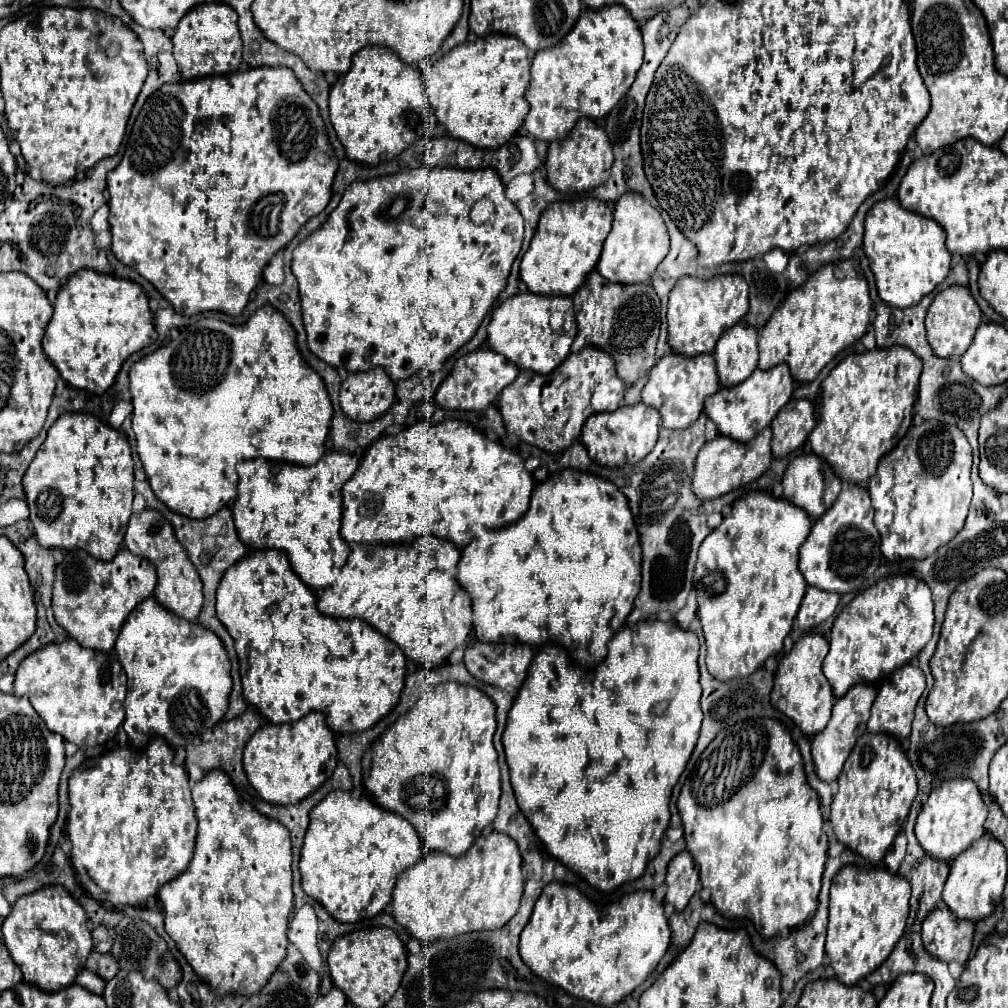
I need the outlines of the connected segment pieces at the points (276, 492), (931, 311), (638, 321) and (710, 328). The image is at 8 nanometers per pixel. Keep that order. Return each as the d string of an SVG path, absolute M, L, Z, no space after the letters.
M328 452L324 458L320 458L314 466L308 466L304 472L304 466L298 464L284 464L278 460L244 460L236 466L240 482L238 482L238 496L232 506L234 526L238 530L240 542L254 550L282 550L288 554L292 570L308 584L308 588L320 592L330 586L330 578L336 570L340 570L350 554L350 546L340 536L340 520L342 520L342 486L350 480L350 476L358 468L358 458L354 454L342 454L342 452Z
M950 286L942 292L936 294L934 302L928 308L926 314L926 338L928 344L932 346L934 354L940 358L952 358L952 356L962 356L966 348L970 346L976 328L980 326L982 312L972 298L970 290L966 286Z
M594 270L576 290L572 302L578 322L578 336L572 342L572 352L582 350L584 346L604 350L614 358L616 372L628 386L648 374L648 370L656 364L654 350L660 328L660 298L652 284L612 284Z
M738 274L714 276L710 280L682 278L670 292L668 300L668 344L682 356L712 354L716 340L740 322L748 312L748 284Z

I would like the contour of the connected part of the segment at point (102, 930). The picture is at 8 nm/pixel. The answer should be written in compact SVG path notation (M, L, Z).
M106 926L94 928L92 930L92 940L94 940L94 950L96 952L102 952L102 954L110 952L110 948L112 948L112 936L110 936L110 932L108 932Z

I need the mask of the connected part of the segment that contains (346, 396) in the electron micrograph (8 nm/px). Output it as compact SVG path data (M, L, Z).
M384 368L350 372L340 388L340 406L350 420L372 422L394 404L394 382Z

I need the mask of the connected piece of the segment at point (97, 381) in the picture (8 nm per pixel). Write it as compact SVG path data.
M80 270L58 290L54 316L46 326L42 350L72 388L100 396L114 384L124 360L150 346L156 336L148 298L136 282L94 270Z

